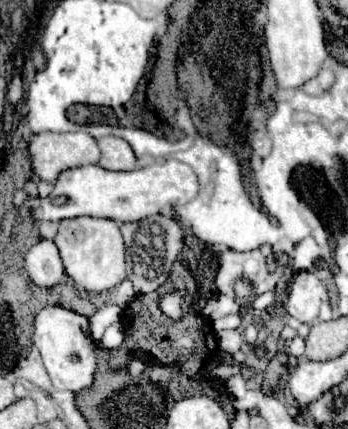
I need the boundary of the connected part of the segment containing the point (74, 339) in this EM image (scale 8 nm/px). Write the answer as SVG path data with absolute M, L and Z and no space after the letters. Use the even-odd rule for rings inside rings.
M46 306L34 318L32 342L40 350L44 366L50 376L56 368L60 388L70 388L74 394L82 392L84 388L90 388L92 376L96 370L96 354L94 354L96 344L92 342L90 332L88 332L88 318L72 310L66 310L62 306Z

